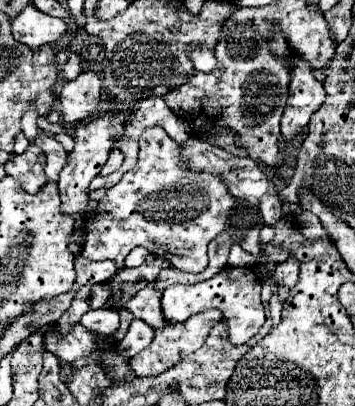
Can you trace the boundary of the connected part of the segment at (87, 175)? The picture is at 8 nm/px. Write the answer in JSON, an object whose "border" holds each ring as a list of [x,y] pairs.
{"border":[[[103,112],[99,118],[89,120],[87,124],[81,124],[75,128],[75,150],[69,154],[67,166],[61,170],[57,186],[59,186],[59,196],[61,196],[61,212],[77,218],[83,218],[85,208],[87,208],[87,192],[91,180],[101,172],[101,166],[105,164],[113,140],[123,132],[123,122],[127,120],[127,112],[119,112],[115,118],[109,112]]]}

